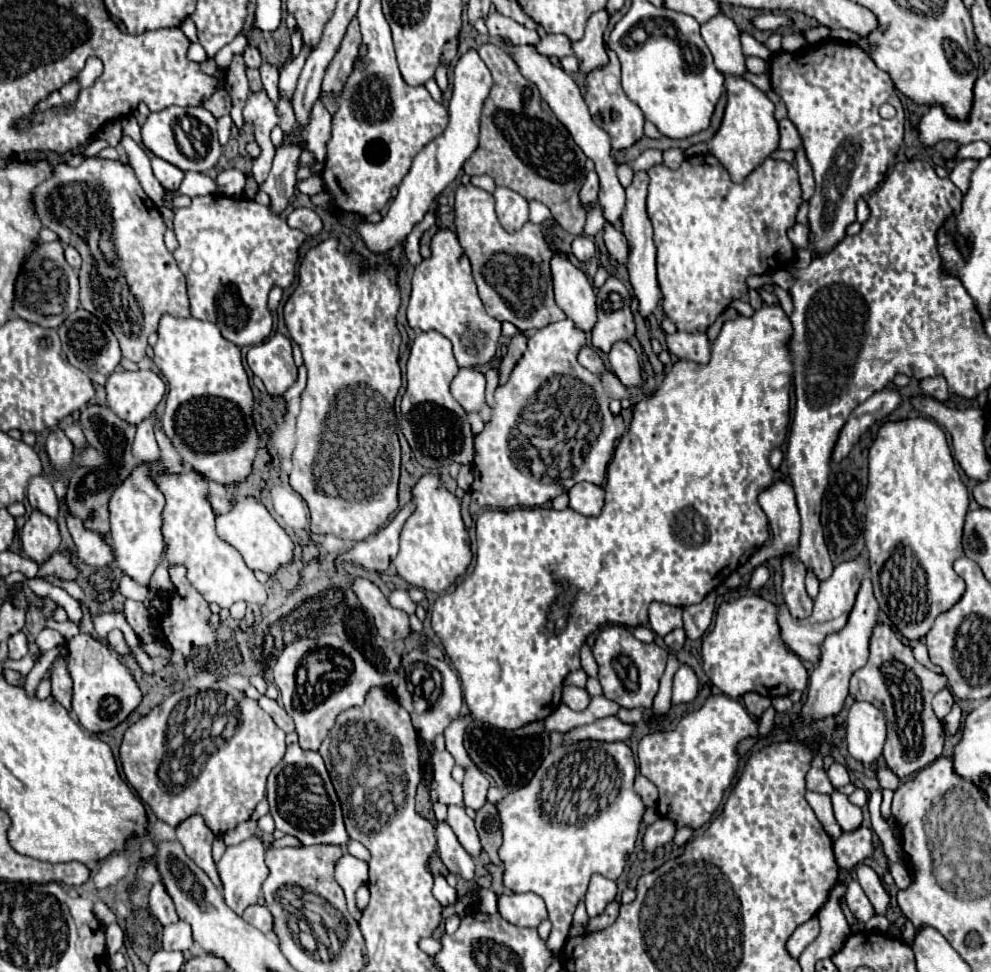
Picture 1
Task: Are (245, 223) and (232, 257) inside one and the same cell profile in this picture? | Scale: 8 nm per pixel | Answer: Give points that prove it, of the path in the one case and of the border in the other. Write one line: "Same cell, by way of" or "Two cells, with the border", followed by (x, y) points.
Same cell, by way of (232, 229), (228, 248), (231, 258)

